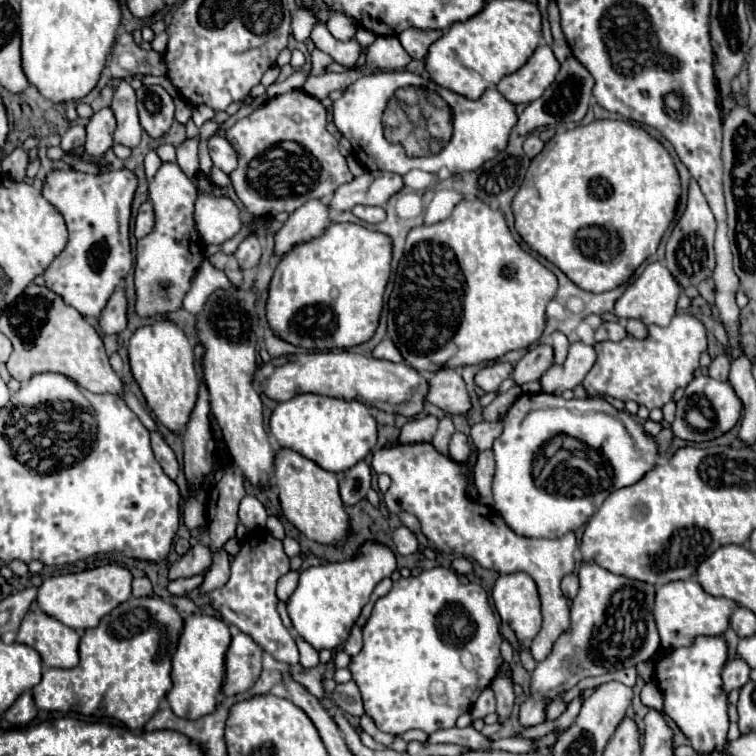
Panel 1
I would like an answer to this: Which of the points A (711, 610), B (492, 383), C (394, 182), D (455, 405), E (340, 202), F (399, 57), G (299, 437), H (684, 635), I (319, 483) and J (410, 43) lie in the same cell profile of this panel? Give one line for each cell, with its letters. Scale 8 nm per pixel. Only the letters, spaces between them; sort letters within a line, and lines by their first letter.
A H
B
C E
D
F
G
I
J

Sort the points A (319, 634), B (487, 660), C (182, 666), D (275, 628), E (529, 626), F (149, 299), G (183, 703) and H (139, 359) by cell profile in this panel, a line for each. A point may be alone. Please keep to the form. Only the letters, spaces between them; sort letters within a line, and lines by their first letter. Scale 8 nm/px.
A
B
C G
D
E
F
H

